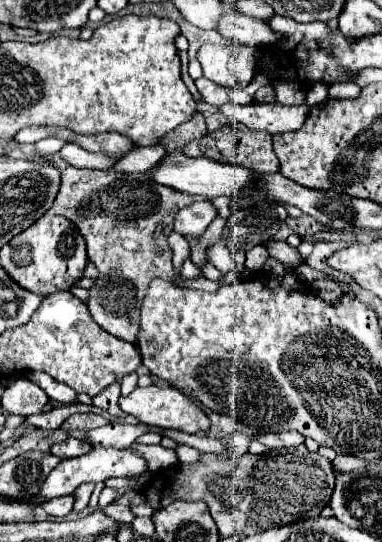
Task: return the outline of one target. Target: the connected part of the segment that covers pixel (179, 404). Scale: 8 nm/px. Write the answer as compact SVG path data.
M171 385L137 387L129 397L119 399L119 407L127 415L137 417L141 423L155 425L155 427L161 427L161 429L177 429L177 431L195 435L195 433L205 433L211 427L211 421L203 413L203 409L193 399L189 399L187 395L183 395L179 389L175 389Z

